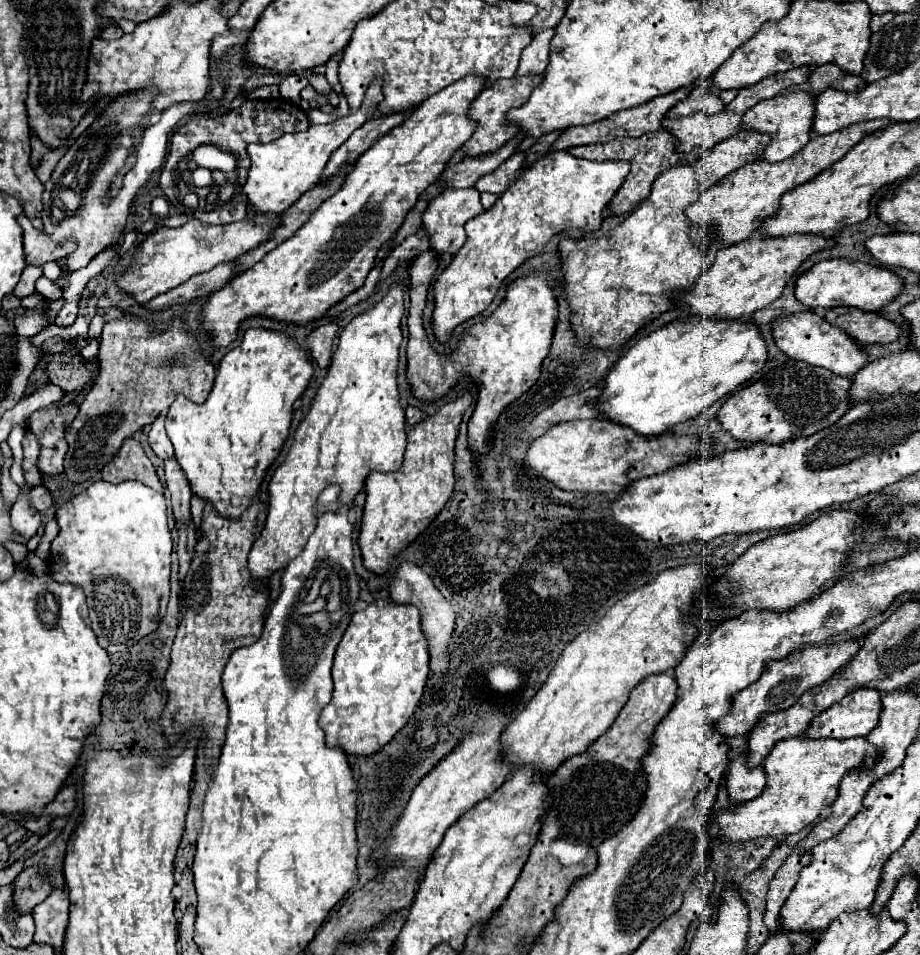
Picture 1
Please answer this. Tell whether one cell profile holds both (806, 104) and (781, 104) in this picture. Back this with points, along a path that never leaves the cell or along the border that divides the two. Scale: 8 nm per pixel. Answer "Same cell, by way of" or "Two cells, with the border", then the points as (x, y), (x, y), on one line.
Same cell, by way of (794, 106)

